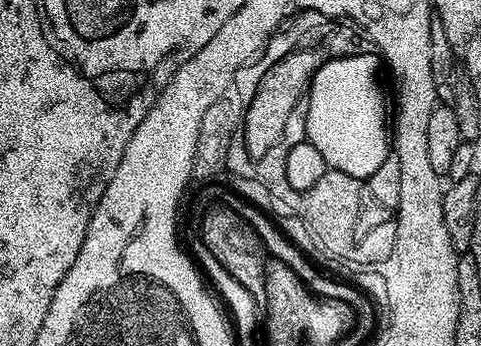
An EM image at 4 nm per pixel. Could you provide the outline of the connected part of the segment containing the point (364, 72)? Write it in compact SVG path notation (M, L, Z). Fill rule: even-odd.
M373 52L332 57L314 74L307 93L305 132L317 142L321 160L330 169L360 180L368 180L391 154L385 100L377 80L379 66L380 57Z

